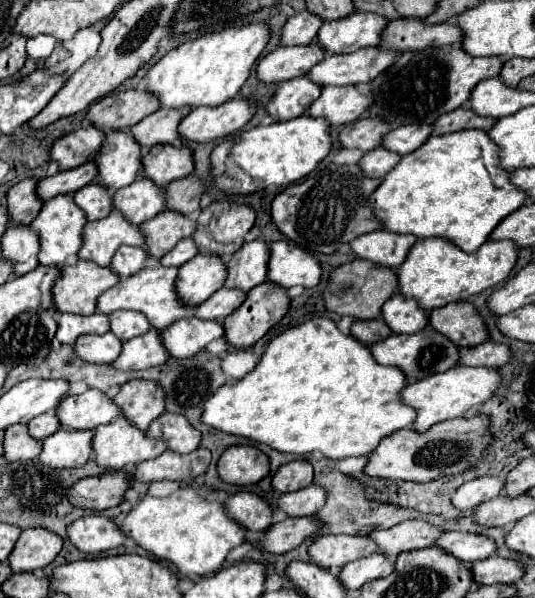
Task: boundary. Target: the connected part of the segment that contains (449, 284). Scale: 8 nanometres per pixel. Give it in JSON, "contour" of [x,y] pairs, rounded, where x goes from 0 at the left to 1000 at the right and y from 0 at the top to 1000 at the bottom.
{"contour":[[[791,400],[779,403],[761,426],[757,440],[742,450],[746,490],[757,497],[776,497],[783,510],[798,520],[877,500],[936,470],[944,470],[966,436],[966,410],[959,403],[910,403],[888,423],[869,423],[839,400]]]}

